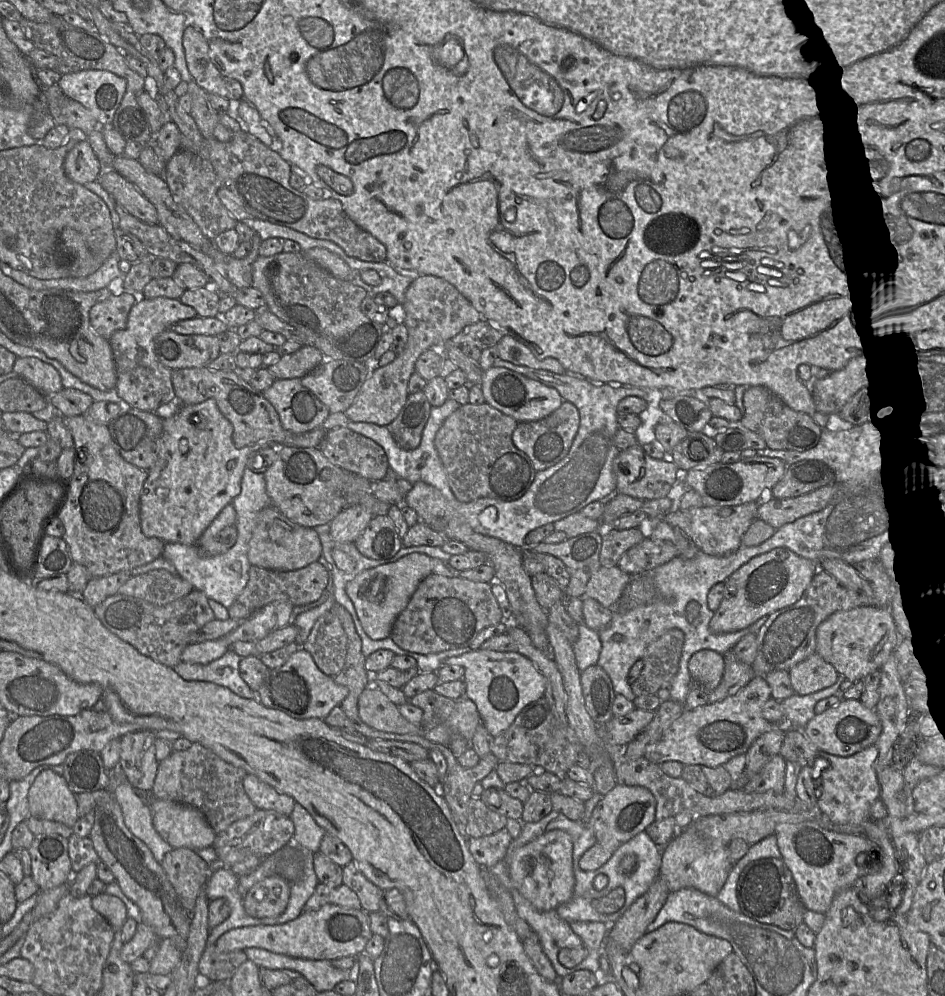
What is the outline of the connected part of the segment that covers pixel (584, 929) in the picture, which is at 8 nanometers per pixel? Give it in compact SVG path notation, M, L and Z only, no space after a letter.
M574 921L569 925L574 933L581 938L588 953L586 962L580 966L575 966L573 970L585 969L596 973L600 969L599 958L604 954L605 939L608 936L610 926L600 921Z

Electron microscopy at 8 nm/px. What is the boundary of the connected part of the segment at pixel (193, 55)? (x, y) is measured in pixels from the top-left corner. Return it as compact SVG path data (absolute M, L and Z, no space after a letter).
M192 25L187 26L182 43L188 70L198 86L228 100L243 99L241 83L220 73L209 56L209 45L201 32Z

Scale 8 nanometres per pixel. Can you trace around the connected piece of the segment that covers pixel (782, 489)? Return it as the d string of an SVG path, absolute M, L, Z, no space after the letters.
M802 460L786 465L782 479L771 489L772 498L786 499L836 484L835 472L820 460Z

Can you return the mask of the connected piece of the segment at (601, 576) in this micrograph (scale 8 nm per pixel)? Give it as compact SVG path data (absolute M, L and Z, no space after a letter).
M617 566L600 567L588 581L584 596L598 601L605 608L613 609L631 578Z

